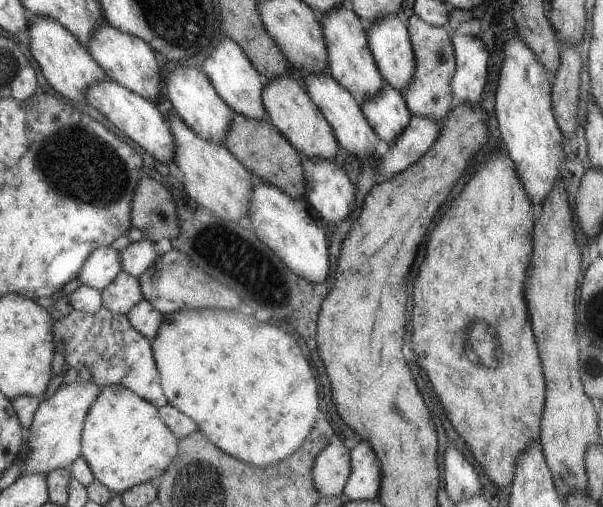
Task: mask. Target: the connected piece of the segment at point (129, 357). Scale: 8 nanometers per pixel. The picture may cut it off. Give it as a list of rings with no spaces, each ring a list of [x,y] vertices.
[[[99,307],[92,312],[71,310],[62,319],[54,321],[54,336],[56,347],[62,347],[63,367],[66,370],[71,367],[78,372],[82,367],[87,367],[90,371],[91,381],[96,386],[122,385],[159,409],[168,403],[159,383],[159,372],[154,361],[153,345],[149,345],[147,338],[130,324],[127,315],[114,314],[103,307]]]

